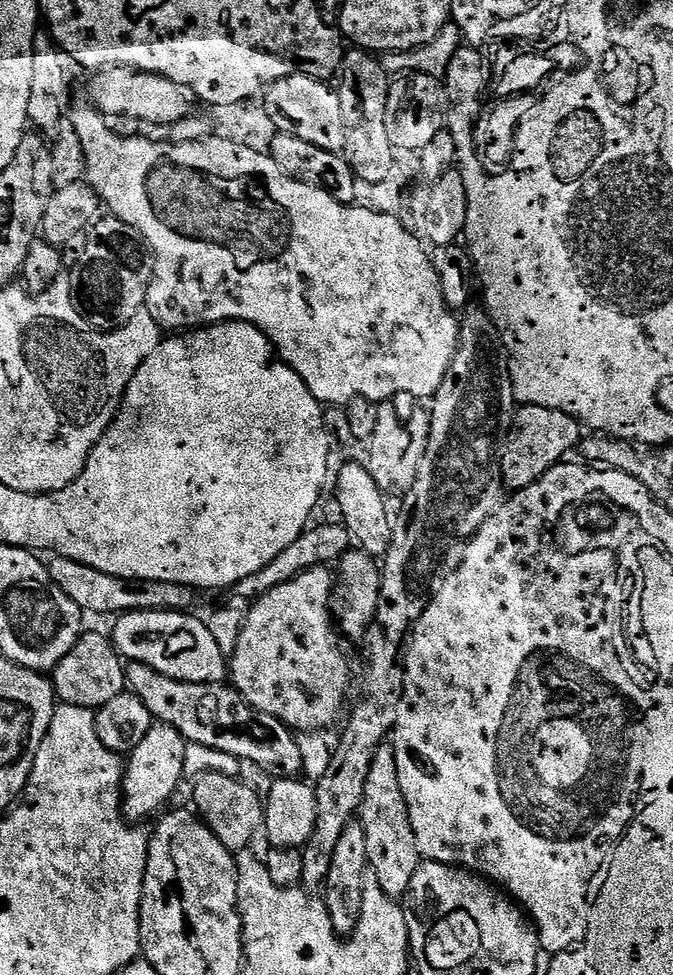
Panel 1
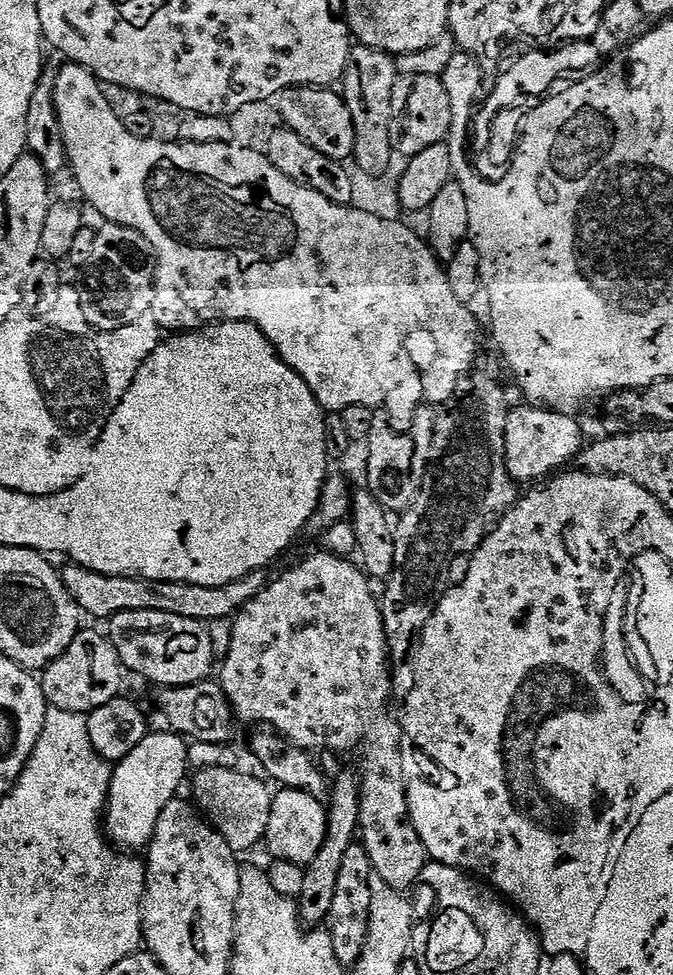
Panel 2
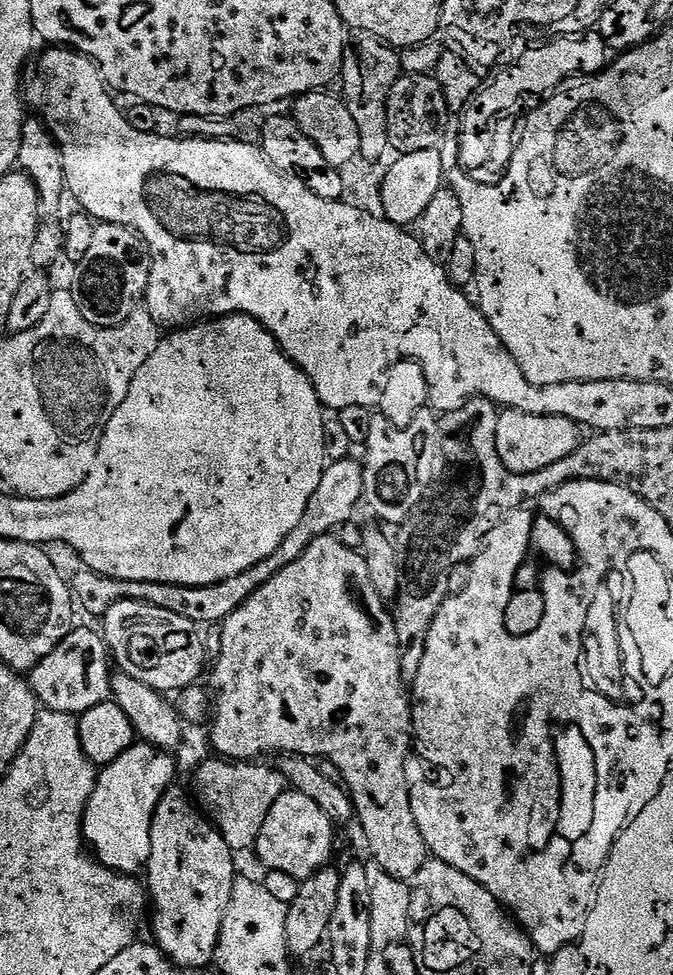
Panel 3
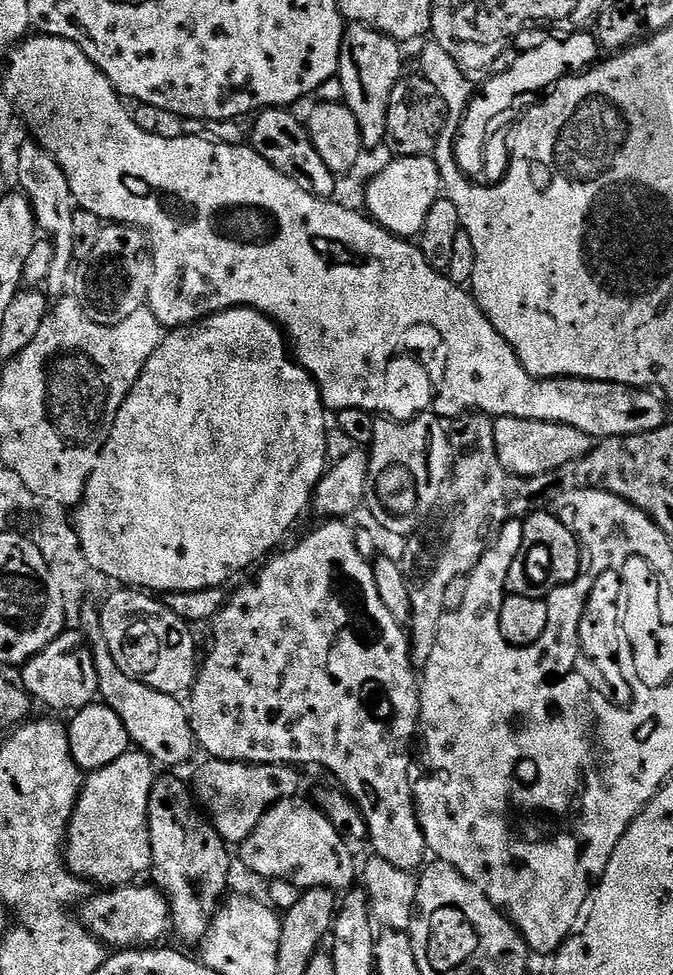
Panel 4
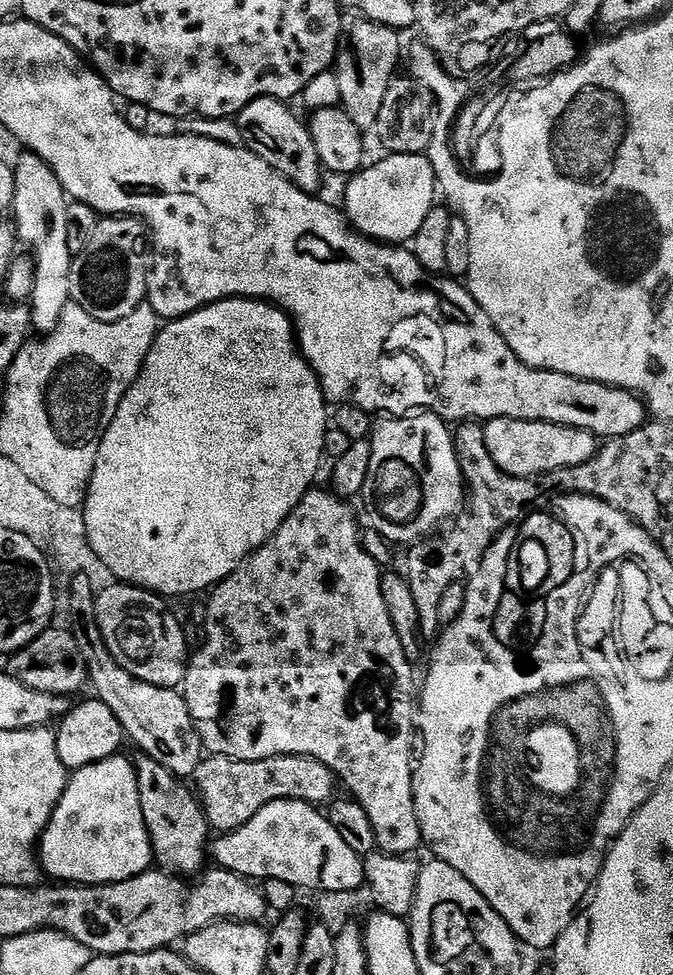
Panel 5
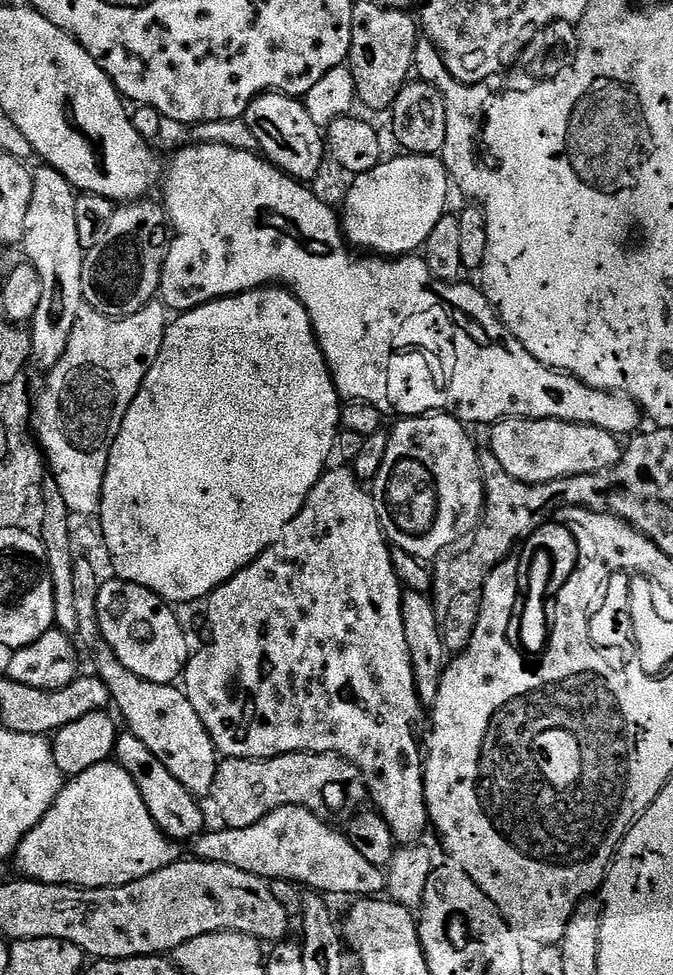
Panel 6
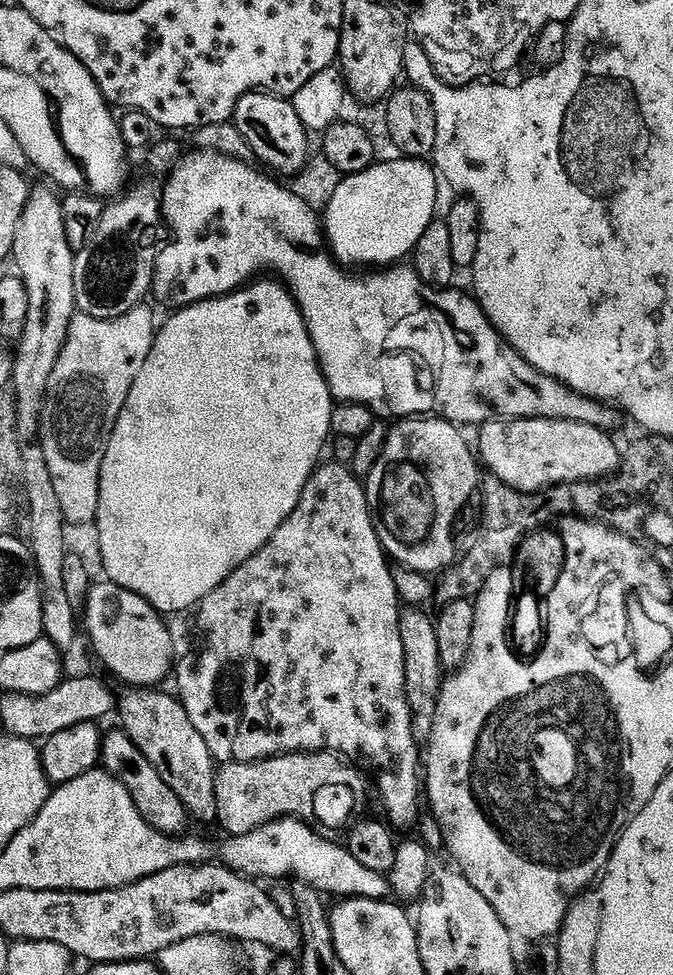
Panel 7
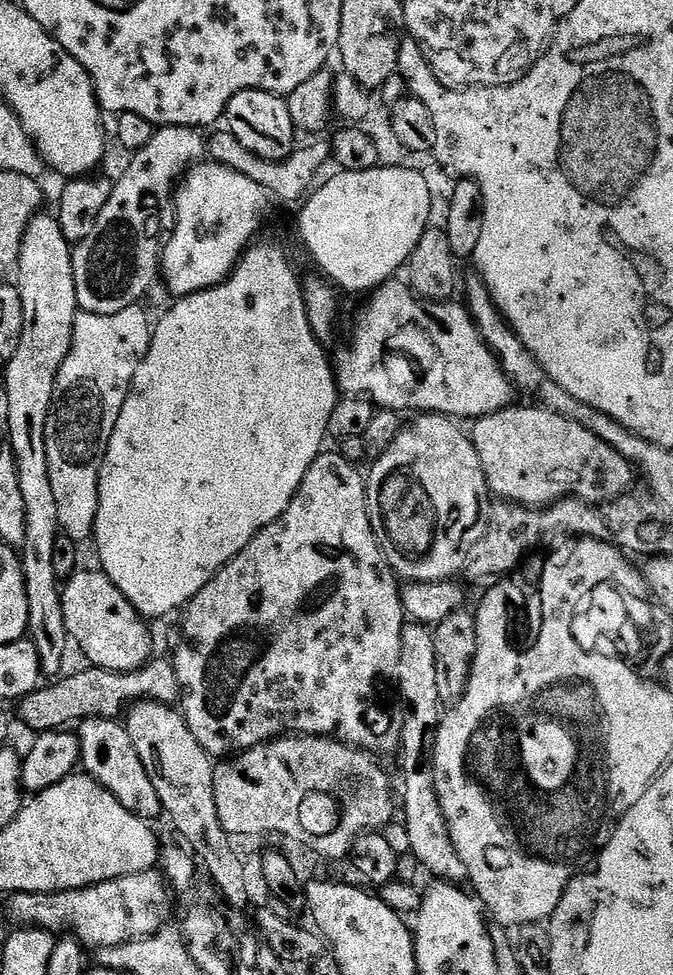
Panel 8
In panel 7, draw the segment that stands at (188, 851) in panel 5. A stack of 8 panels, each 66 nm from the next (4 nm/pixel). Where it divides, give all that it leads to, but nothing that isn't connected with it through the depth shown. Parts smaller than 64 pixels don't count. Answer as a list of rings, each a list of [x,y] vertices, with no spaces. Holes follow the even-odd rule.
[[[117,730],[117,732],[107,733],[104,736],[104,745],[100,747],[100,759],[103,771],[115,776],[127,786],[134,806],[151,828],[165,834],[180,834],[185,831],[184,823],[190,820],[188,809],[184,807],[178,794],[174,794],[171,786],[160,777],[158,770],[146,758],[146,754],[138,750],[138,746],[128,737],[127,732]]]

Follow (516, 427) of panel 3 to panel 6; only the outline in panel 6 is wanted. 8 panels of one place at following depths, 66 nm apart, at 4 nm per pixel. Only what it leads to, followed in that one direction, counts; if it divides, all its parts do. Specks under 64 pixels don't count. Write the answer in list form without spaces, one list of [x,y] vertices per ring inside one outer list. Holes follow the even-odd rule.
[[[502,420],[491,425],[492,456],[500,463],[505,477],[521,480],[523,484],[545,484],[562,478],[570,478],[580,474],[605,472],[620,461],[622,444],[609,432],[598,430],[589,424],[571,424],[561,420]]]

